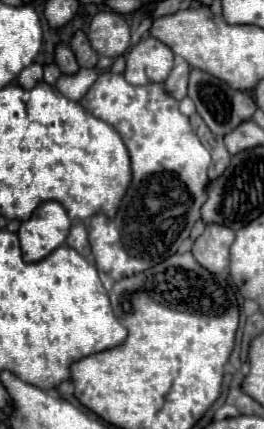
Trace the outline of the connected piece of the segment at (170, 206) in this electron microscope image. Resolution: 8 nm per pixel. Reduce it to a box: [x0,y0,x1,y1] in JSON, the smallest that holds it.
[80,73,210,281]

